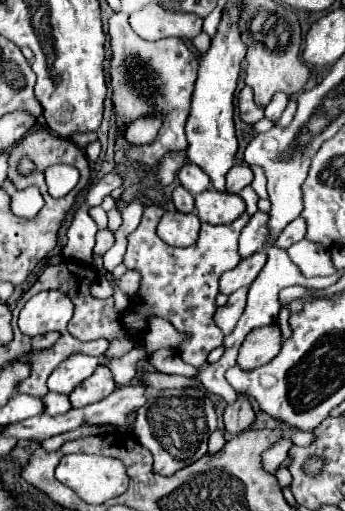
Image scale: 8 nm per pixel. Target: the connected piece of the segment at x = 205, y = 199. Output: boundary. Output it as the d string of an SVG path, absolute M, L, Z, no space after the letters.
M206 190L196 198L196 216L208 224L228 224L244 214L246 204L238 194Z

